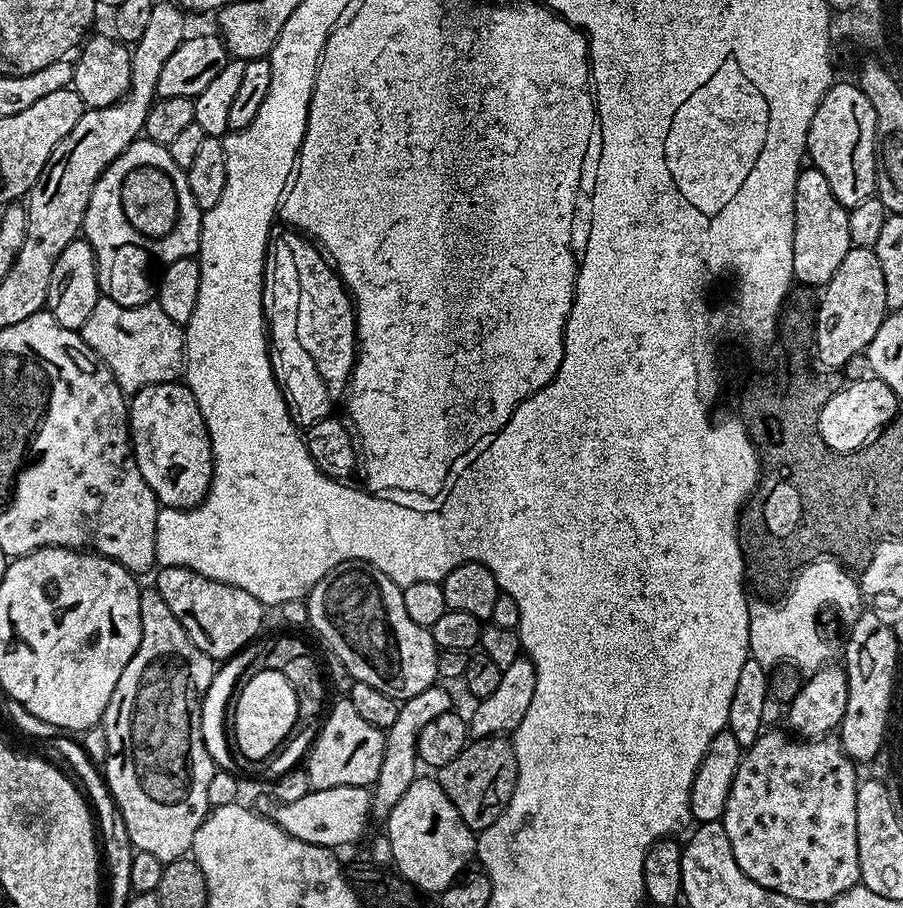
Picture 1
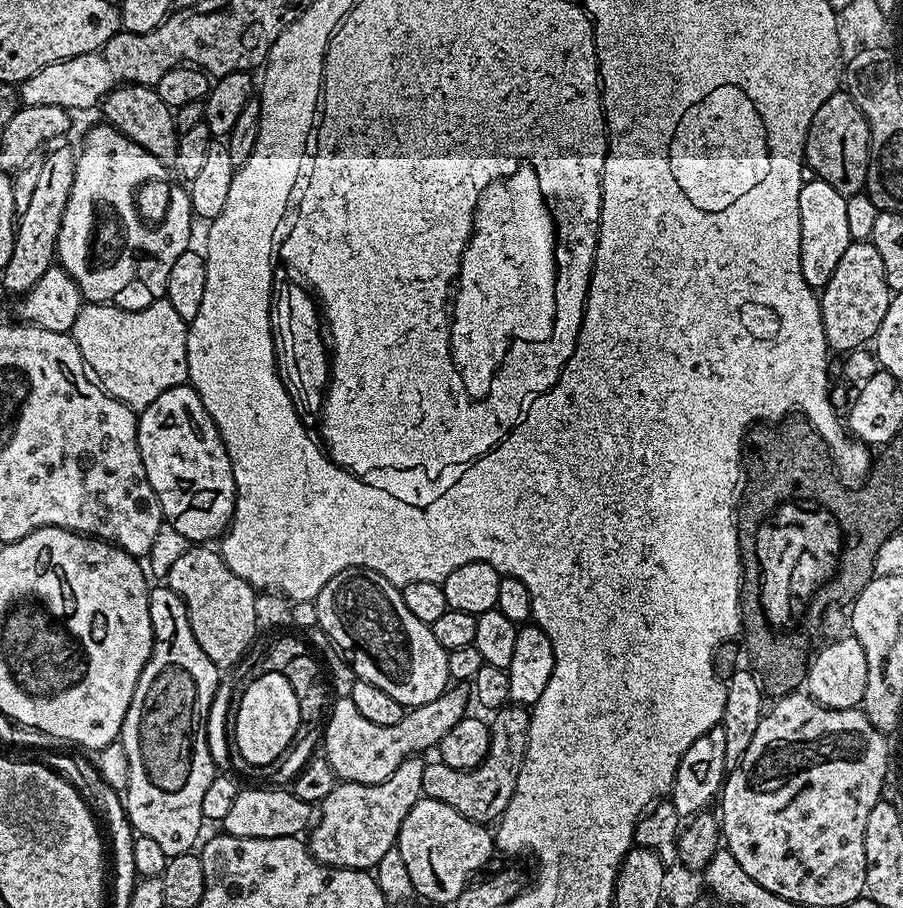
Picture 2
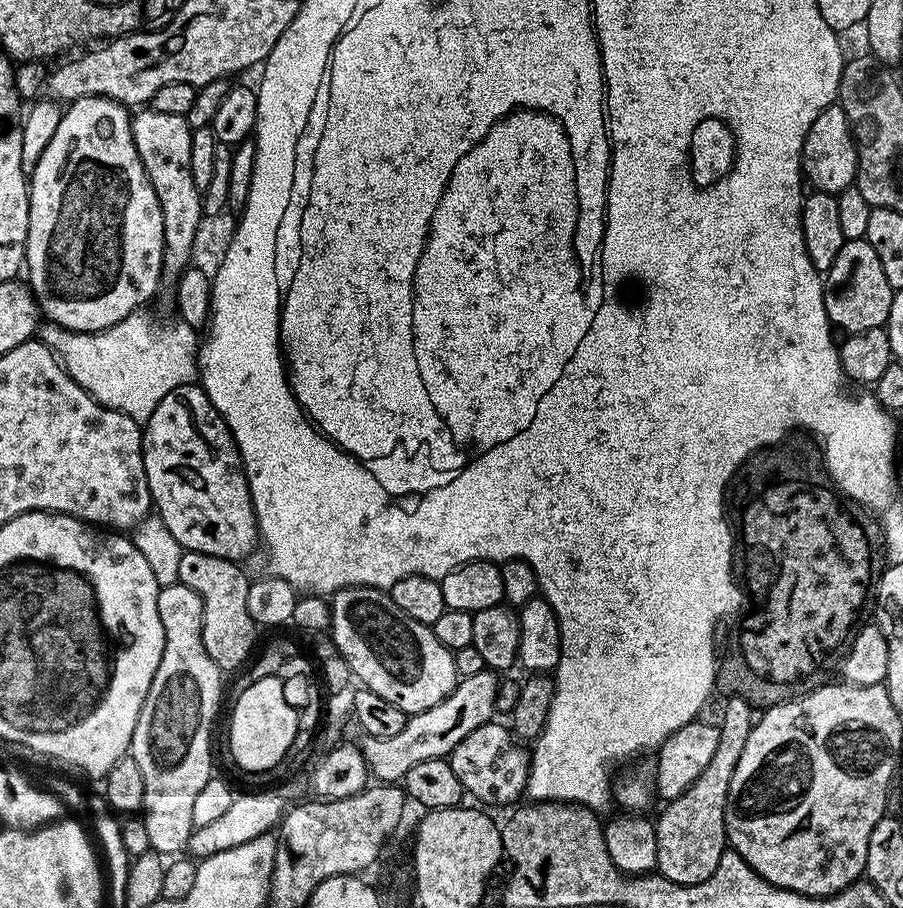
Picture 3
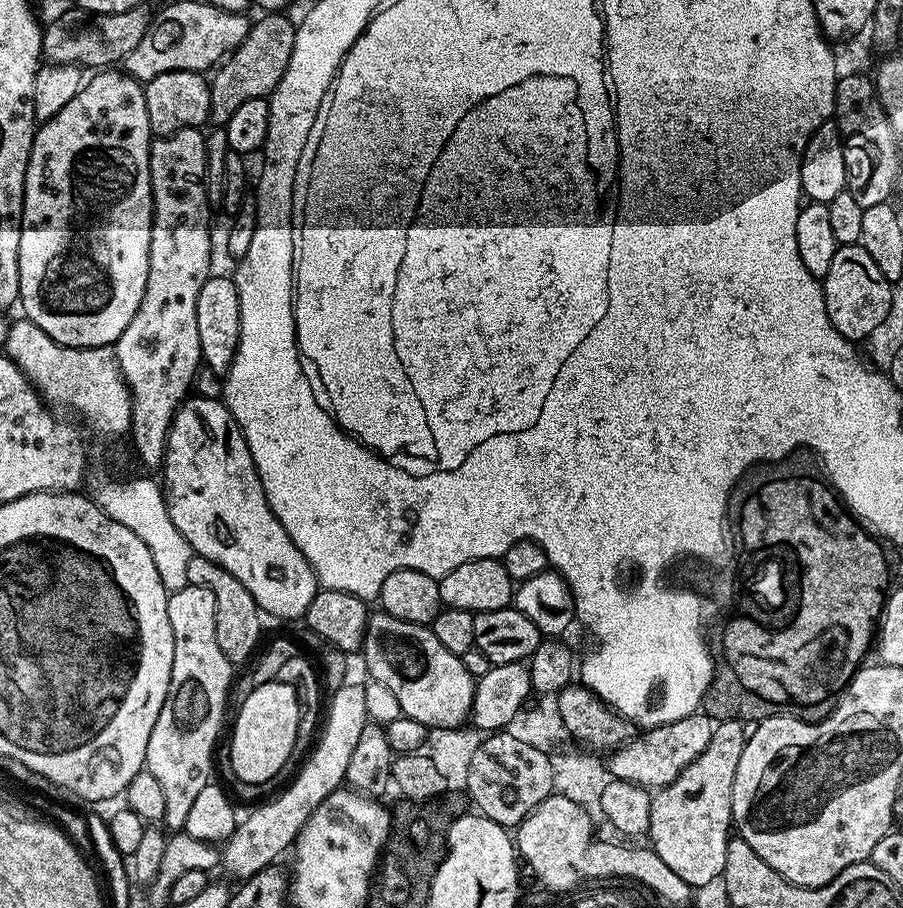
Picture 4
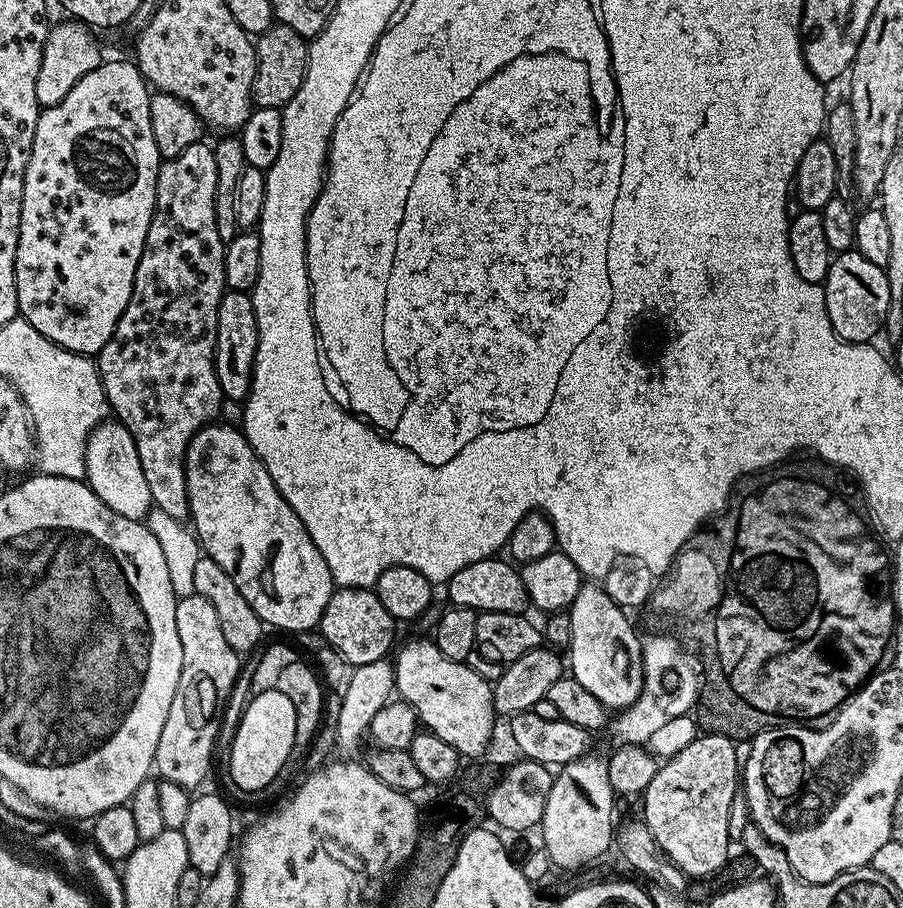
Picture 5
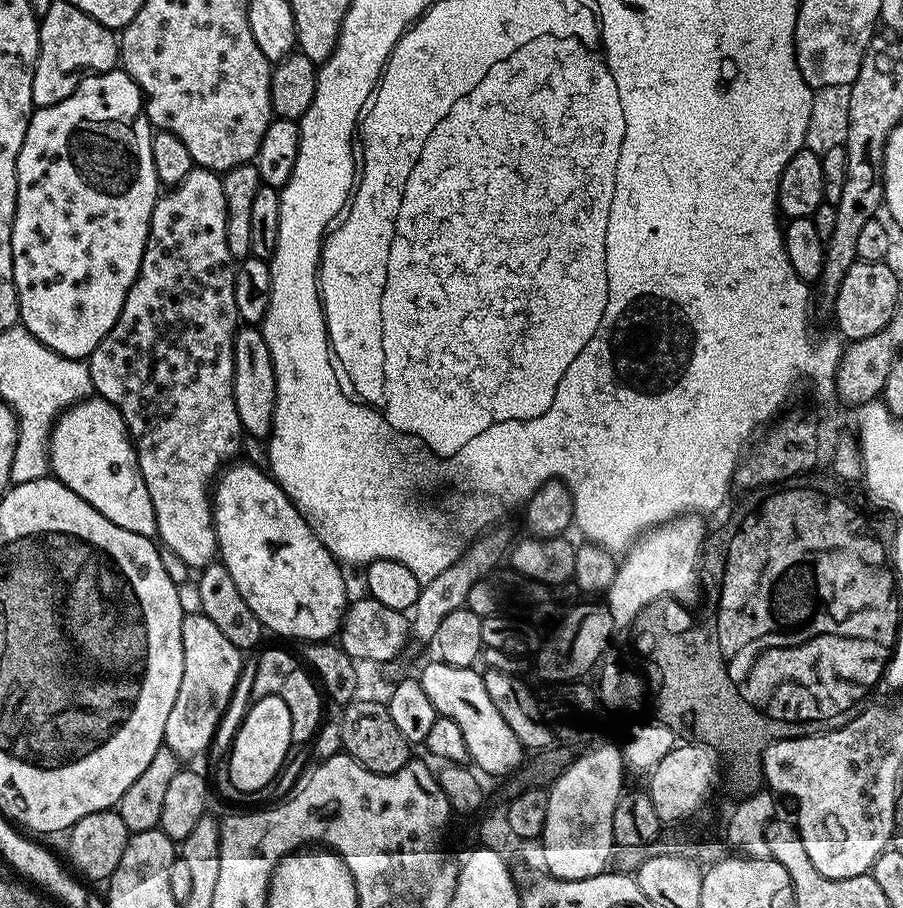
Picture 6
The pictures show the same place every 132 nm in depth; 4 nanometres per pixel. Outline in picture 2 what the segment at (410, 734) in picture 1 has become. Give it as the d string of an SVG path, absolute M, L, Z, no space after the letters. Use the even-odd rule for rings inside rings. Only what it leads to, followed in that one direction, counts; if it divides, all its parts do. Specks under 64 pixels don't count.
M419 755L411 756L408 760L404 760L398 770L394 770L394 774L390 774L390 778L386 778L386 782L381 784L350 784L347 782L337 782L330 790L330 794L326 794L326 798L321 800L318 805L318 815L315 817L314 823L311 825L310 831L306 836L308 851L318 862L329 864L332 868L358 868L361 870L375 869L379 859L391 848L396 847L396 840L400 837L402 830L402 822L406 822L406 814L410 814L410 810L422 798L422 770L425 761Z

